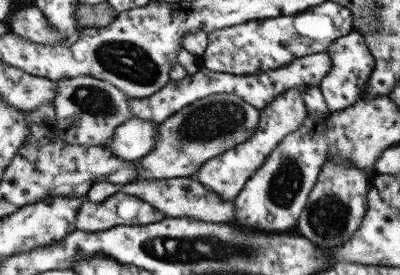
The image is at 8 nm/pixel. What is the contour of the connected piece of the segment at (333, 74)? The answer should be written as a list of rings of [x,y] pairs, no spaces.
[[[352,30],[347,36],[335,39],[326,50],[331,57],[331,70],[320,80],[318,87],[327,103],[329,113],[334,114],[353,106],[367,86],[367,79],[375,66],[375,59],[368,51],[364,35]]]

